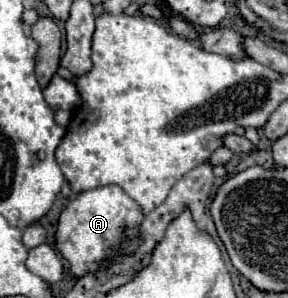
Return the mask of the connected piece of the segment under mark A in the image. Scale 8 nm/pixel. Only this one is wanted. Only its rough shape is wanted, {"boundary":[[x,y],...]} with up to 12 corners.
{"boundary":[[119,186],[67,198],[55,248],[73,278],[131,256],[145,220]]}

